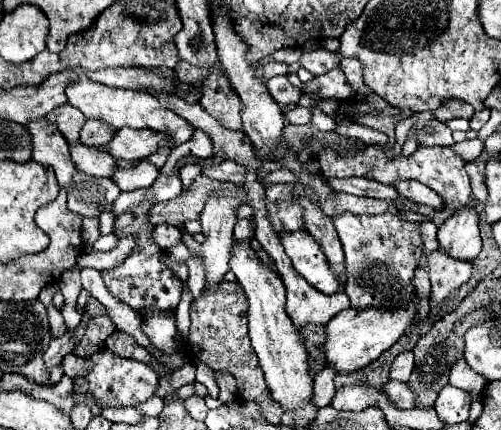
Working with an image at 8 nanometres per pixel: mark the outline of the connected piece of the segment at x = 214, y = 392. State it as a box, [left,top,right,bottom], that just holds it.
[195,361,219,397]

